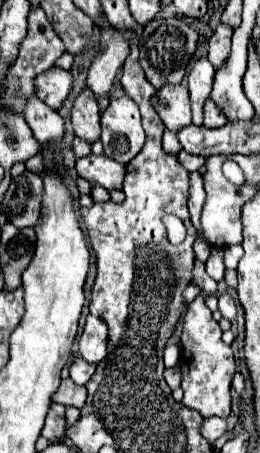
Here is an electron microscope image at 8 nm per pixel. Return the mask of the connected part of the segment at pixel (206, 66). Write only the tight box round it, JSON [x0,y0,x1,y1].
[187,58,215,126]

